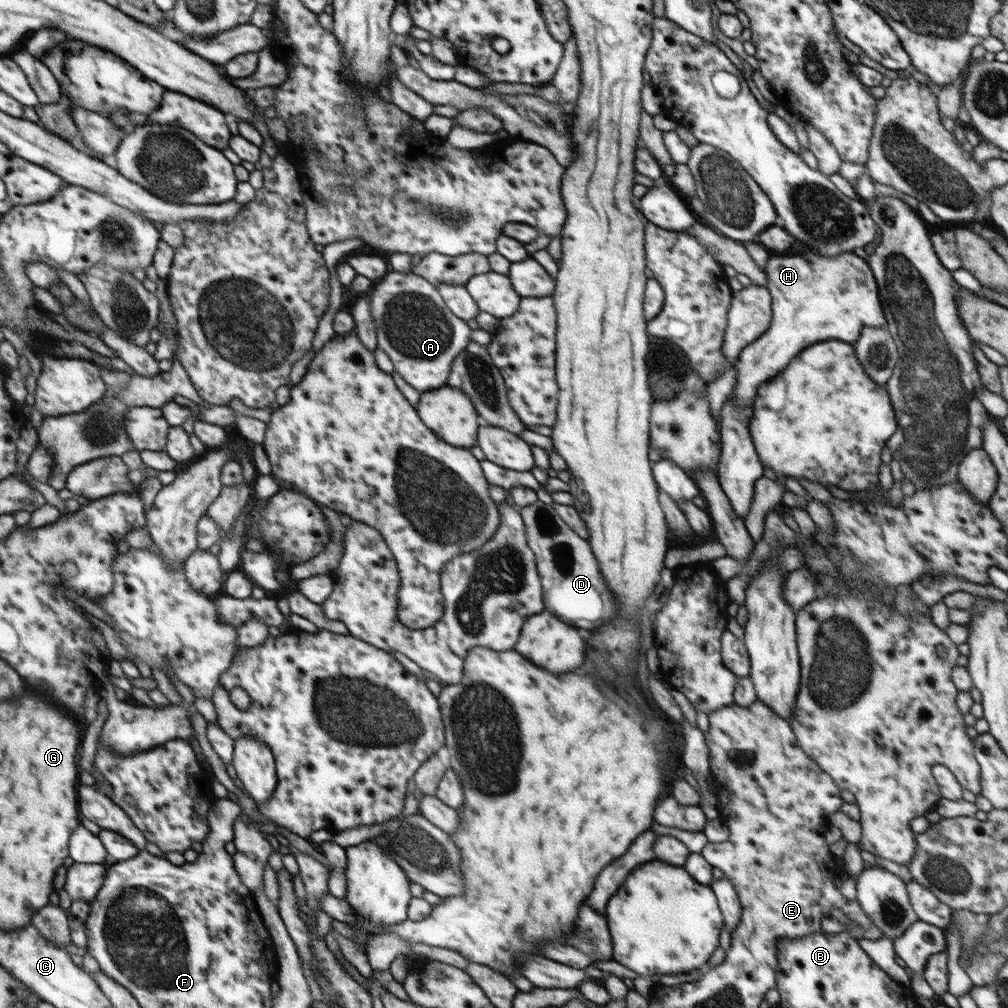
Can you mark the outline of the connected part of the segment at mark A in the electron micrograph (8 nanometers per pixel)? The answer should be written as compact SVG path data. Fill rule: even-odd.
M413 272L386 274L369 296L370 314L376 325L377 347L382 349L393 362L395 371L421 393L436 390L448 382L453 362L471 341L472 329L458 318L444 302L439 290L425 278Z

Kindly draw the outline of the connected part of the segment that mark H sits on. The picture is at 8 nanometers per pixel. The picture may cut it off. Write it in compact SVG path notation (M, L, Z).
M771 252L767 262L767 283L765 287L771 294L772 318L768 330L743 348L738 355L738 361L733 365L737 370L737 383L732 397L735 405L752 410L757 388L767 380L774 378L783 371L788 363L800 350L814 342L838 340L855 343L865 326L872 328L887 328L887 317L883 311L877 280L871 271L869 263L858 257L854 252L841 252L838 256L822 256L812 252L790 256Z

